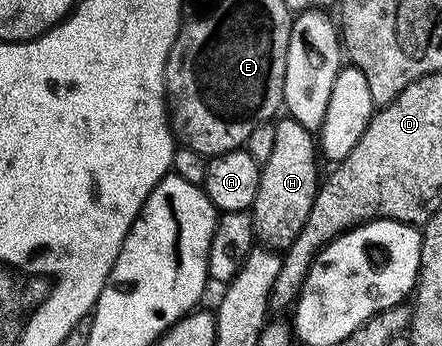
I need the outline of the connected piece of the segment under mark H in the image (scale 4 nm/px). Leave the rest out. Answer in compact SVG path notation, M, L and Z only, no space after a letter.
M282 116L274 122L276 140L272 140L272 152L268 160L261 163L260 188L252 207L254 215L254 237L263 247L285 252L300 236L308 212L320 189L318 162L320 152L316 147L315 131L304 128L296 119Z

